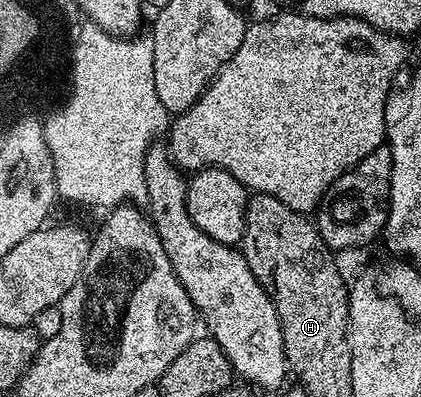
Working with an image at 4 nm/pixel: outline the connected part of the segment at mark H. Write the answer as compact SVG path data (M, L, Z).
M259 193L253 194L248 200L248 220L244 226L242 254L244 260L250 265L256 280L264 286L265 291L272 297L272 304L276 307L276 312L280 318L284 357L288 360L289 368L298 377L346 377L346 371L352 371L352 353L348 350L348 292L350 287L347 282L344 284L344 279L340 276L340 267L336 264L337 256L324 243L324 238L320 236L317 224L313 220L311 223L308 219L311 218L305 212L290 209L290 205L282 205L282 201L278 201L278 197Z

